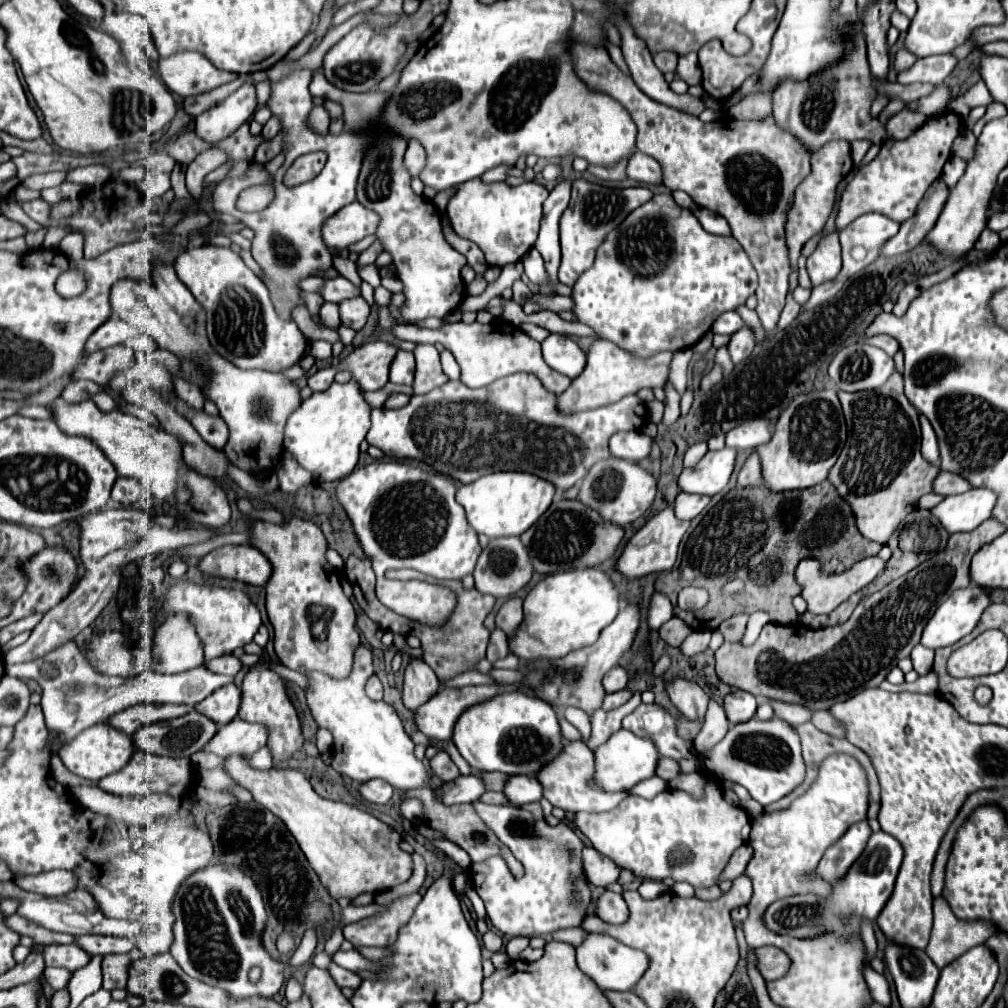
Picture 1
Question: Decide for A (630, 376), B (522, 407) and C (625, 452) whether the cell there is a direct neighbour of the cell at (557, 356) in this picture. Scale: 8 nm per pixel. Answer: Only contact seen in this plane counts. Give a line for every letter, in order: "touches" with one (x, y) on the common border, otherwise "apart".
A: touches (583, 368)
B: apart
C: apart

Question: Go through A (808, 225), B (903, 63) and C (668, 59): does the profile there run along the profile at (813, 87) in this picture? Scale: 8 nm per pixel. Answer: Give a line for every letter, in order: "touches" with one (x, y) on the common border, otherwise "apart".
A: touches (831, 141)
B: apart
C: apart

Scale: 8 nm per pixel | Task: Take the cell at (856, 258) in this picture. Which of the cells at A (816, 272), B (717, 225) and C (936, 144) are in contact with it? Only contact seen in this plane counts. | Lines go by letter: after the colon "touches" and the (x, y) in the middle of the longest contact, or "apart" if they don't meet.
A: touches (840, 256)
B: apart
C: touches (869, 212)

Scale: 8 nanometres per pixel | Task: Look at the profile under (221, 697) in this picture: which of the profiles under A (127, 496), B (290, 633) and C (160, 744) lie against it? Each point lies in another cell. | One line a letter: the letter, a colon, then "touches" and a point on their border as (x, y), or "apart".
A: apart
B: apart
C: touches (208, 717)

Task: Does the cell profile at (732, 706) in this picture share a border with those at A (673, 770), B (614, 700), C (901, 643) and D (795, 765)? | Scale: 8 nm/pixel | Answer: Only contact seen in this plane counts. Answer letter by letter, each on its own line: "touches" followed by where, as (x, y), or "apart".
A: apart
B: apart
C: touches (747, 691)
D: touches (742, 721)

